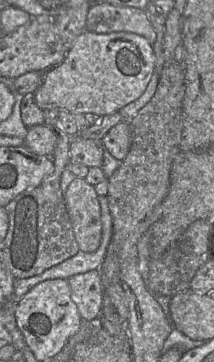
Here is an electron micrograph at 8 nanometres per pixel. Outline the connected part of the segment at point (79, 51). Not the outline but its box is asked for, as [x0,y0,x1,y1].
[33,32,155,117]

